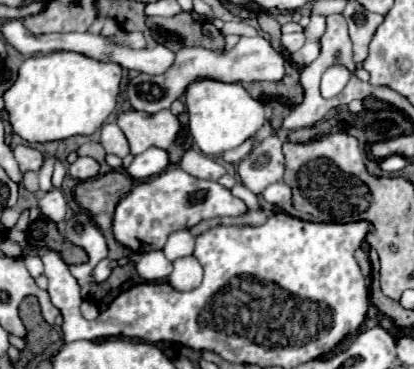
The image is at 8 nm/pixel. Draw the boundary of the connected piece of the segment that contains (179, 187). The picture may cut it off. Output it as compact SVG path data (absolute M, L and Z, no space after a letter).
M181 167L167 169L151 181L139 183L127 193L123 201L119 201L113 217L113 235L115 239L135 251L147 253L155 249L163 249L167 237L179 229L191 229L193 225L213 219L213 217L239 217L247 213L247 205L233 197L229 189L219 185L217 181L201 181L191 177Z

